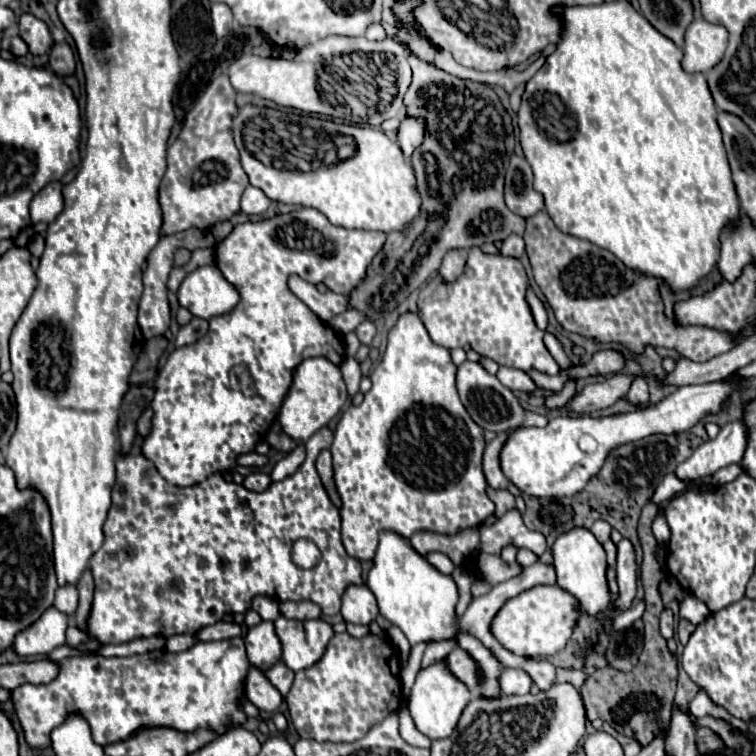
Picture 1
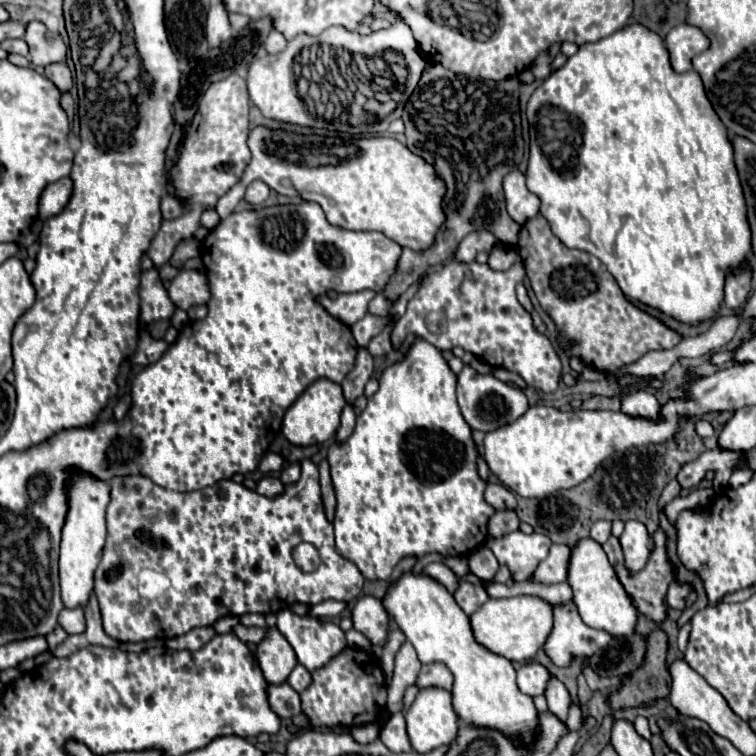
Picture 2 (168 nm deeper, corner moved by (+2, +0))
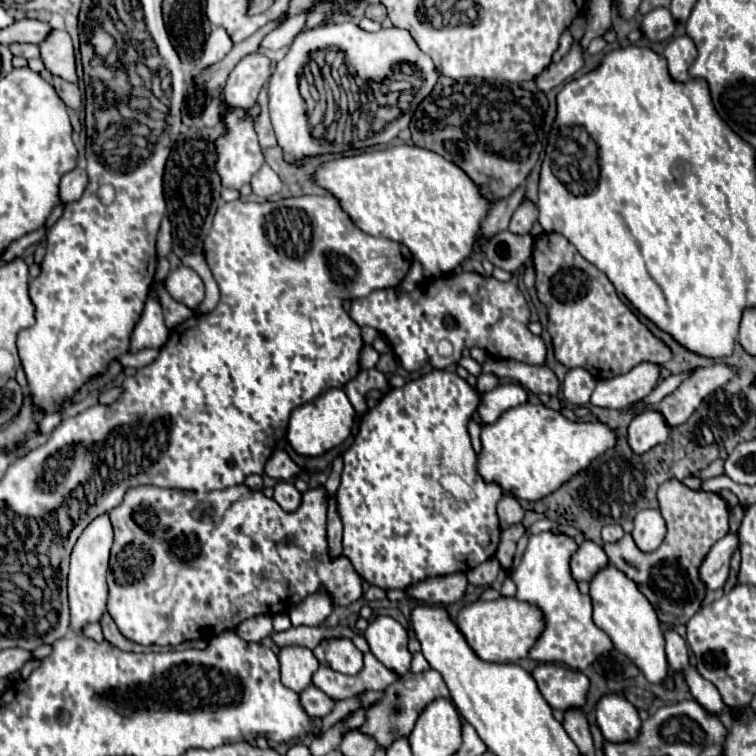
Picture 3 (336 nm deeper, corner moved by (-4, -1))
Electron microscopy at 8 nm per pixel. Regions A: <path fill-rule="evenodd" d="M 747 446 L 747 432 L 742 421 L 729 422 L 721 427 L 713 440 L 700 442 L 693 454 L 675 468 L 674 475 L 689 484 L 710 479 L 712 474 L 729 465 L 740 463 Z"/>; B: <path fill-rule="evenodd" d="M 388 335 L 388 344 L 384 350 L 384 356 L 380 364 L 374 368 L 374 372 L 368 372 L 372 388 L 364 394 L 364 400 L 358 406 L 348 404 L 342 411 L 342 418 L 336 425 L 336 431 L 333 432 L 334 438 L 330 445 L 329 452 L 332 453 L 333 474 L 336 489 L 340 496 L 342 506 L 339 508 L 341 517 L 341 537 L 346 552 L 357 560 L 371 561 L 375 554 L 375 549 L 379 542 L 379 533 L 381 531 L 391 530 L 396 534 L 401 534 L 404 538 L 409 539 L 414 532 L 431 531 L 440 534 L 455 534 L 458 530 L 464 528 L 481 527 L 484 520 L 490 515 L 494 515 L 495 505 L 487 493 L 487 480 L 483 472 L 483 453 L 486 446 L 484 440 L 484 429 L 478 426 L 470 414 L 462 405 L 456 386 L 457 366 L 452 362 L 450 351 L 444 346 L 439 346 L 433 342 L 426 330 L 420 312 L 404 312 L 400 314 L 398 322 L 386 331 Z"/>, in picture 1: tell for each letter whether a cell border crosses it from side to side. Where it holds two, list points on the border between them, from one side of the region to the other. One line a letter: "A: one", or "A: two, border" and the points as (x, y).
A: one
B: one

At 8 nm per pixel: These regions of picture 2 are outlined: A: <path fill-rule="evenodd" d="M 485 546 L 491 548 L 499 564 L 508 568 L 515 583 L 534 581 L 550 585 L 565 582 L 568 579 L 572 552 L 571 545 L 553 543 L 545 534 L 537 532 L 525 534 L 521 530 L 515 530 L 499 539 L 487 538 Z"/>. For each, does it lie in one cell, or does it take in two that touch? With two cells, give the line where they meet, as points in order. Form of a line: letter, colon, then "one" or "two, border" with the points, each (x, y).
A: two, border (552, 542), (547, 555), (535, 568), (532, 576), (533, 580)

